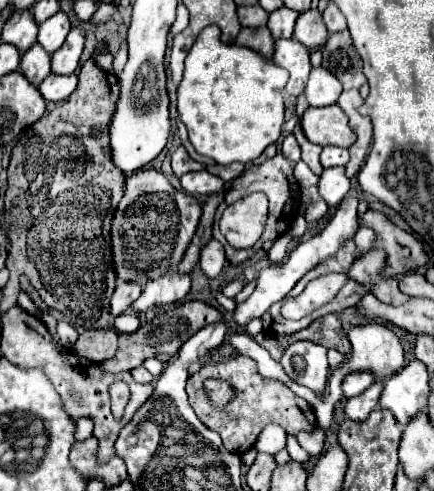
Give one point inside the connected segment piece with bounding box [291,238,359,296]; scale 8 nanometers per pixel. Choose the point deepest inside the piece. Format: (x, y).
(341, 262)

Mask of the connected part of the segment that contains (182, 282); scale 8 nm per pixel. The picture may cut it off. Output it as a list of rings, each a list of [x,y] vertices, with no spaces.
[[[169,270],[167,274],[147,282],[141,296],[133,302],[137,312],[147,312],[153,304],[169,306],[181,302],[191,290],[191,274],[179,274],[177,270]]]

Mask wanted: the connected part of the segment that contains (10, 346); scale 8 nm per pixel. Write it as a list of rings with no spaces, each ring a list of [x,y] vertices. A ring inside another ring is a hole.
[[[13,306],[5,316],[3,316],[3,328],[1,328],[1,352],[3,356],[13,362],[15,366],[21,366],[21,368],[33,368],[33,366],[39,366],[47,372],[47,376],[51,378],[57,394],[61,396],[61,402],[63,402],[63,408],[65,412],[69,414],[73,421],[77,422],[80,418],[91,418],[95,428],[93,428],[93,436],[99,440],[99,462],[107,462],[111,456],[115,456],[115,450],[113,450],[113,444],[115,444],[115,438],[119,434],[119,430],[133,418],[135,410],[151,396],[153,392],[153,386],[151,384],[137,384],[131,376],[131,372],[117,372],[117,374],[111,374],[109,372],[109,378],[89,378],[81,368],[79,364],[77,366],[71,366],[69,364],[69,358],[67,358],[67,350],[61,350],[55,342],[53,342],[53,336],[51,332],[45,328],[45,324],[27,314],[25,310],[21,310],[19,306]],[[113,380],[125,380],[129,382],[129,388],[131,388],[131,398],[127,402],[127,408],[125,408],[125,414],[121,420],[117,420],[113,414],[111,414],[111,408],[109,408],[109,384]]]

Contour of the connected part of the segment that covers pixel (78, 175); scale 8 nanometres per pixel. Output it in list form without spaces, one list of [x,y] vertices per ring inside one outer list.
[[[89,58],[79,72],[77,90],[39,122],[23,130],[17,144],[11,150],[11,162],[7,168],[7,192],[3,226],[11,242],[7,256],[7,268],[11,272],[25,274],[41,300],[59,310],[77,328],[111,328],[113,316],[107,302],[117,284],[113,252],[111,252],[111,222],[113,212],[123,198],[125,174],[111,162],[109,148],[109,120],[119,98],[119,82],[115,74],[101,70],[93,58]]]

